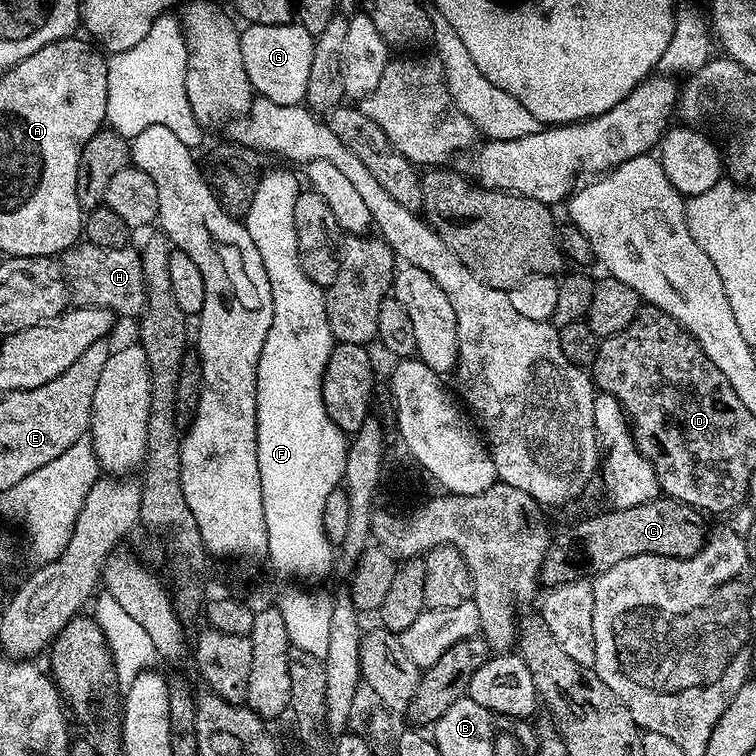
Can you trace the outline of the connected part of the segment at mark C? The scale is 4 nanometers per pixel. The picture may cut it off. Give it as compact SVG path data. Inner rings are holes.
M657 498L633 508L616 508L589 520L580 520L565 540L557 539L544 555L539 583L545 589L557 588L581 578L595 578L601 572L635 556L665 556L685 560L704 548L705 513L686 502Z

